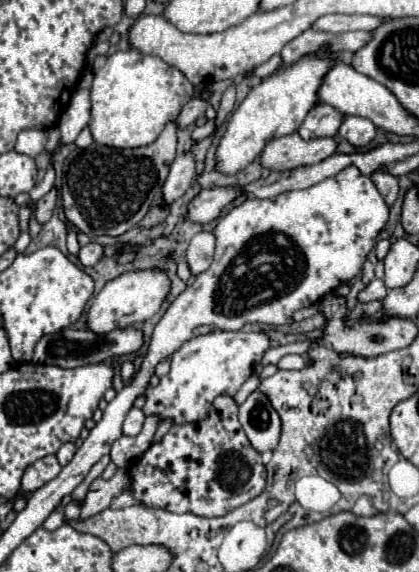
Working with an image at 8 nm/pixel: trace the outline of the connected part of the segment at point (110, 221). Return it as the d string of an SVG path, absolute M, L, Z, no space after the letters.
M169 122L159 138L141 148L117 150L109 146L91 144L85 150L75 148L63 164L63 210L65 216L89 238L99 234L119 236L139 224L149 206L157 198L169 166L175 160L177 146L177 122Z

